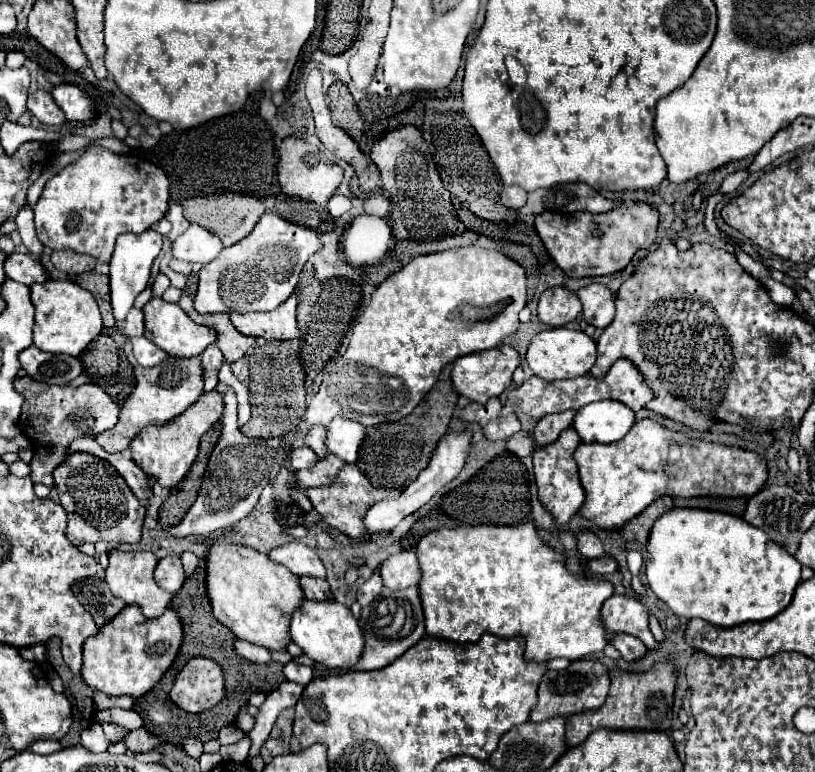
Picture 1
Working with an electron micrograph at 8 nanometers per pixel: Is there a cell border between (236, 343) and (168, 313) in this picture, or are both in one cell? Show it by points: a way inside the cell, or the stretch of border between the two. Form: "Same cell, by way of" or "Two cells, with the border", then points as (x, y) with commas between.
Two cells, with the border (178, 303), (195, 322), (215, 329), (217, 333), (216, 343)

